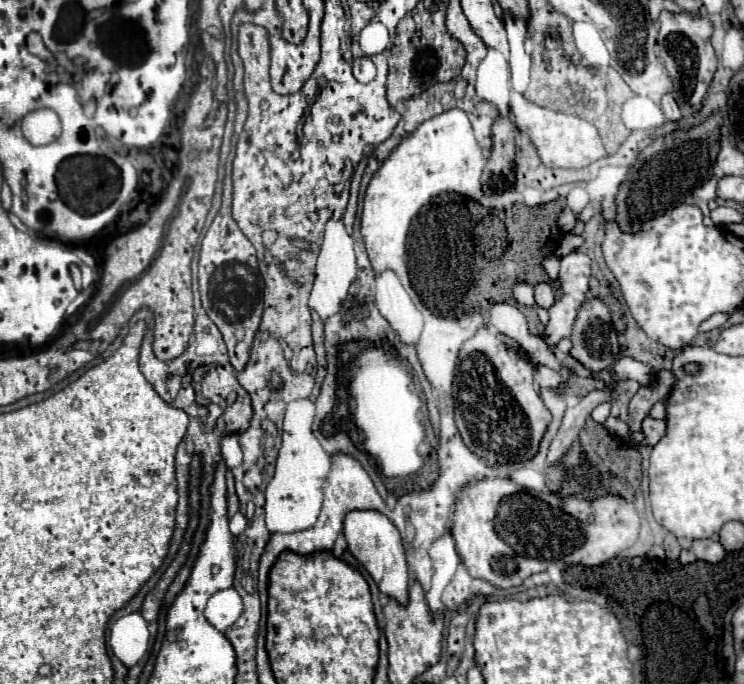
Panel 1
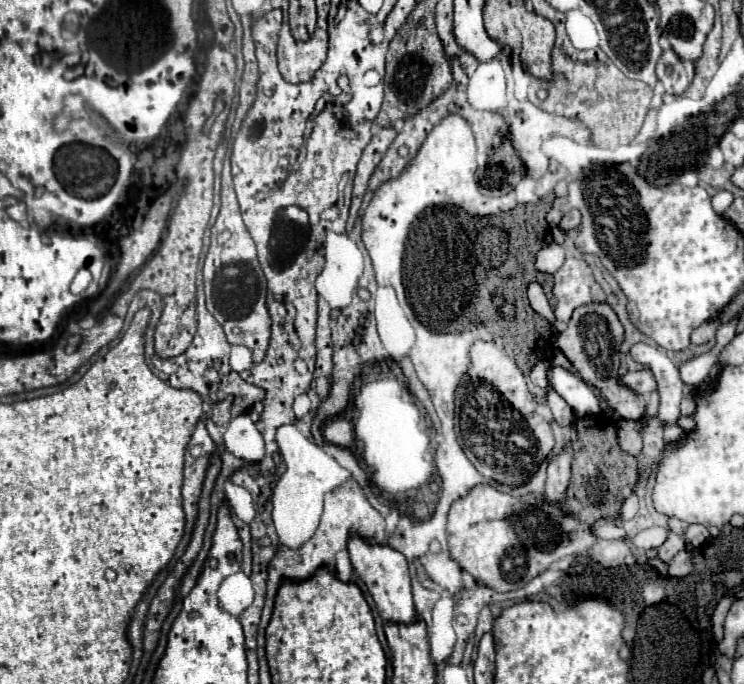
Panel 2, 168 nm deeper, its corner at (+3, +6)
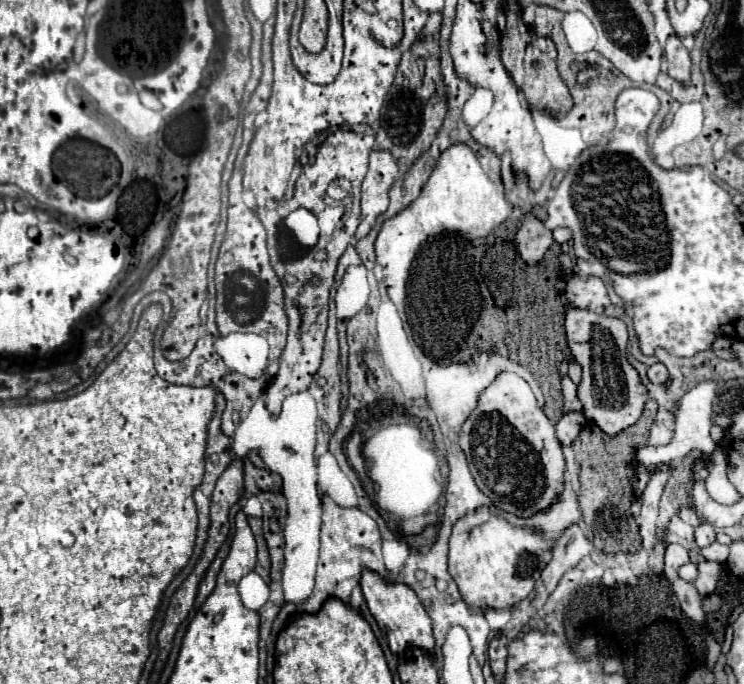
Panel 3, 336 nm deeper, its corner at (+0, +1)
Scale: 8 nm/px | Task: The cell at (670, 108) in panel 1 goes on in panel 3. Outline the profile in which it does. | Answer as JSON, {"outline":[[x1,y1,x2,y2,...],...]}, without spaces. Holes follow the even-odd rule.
{"outline":[[671,34,665,44,665,68,669,76,677,78,679,82,689,82,689,70,691,70,691,58,689,50,683,46,681,38,677,34]]}

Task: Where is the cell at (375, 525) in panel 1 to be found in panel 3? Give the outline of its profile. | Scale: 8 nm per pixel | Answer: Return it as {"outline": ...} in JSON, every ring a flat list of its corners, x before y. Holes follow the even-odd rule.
{"outline":[[365,570,363,578,361,578,361,590,363,590,365,602,367,602,373,618,377,620,381,632,389,640,391,652,399,660,405,660,403,654,409,648,419,648,419,650,425,650,429,656,433,656,435,638,433,638,433,630,431,630,431,618,427,616,425,608,421,606,417,594,413,590,409,590,409,586,405,586,405,584,387,584,387,582,383,582,383,578,379,574,373,574,371,570]]}

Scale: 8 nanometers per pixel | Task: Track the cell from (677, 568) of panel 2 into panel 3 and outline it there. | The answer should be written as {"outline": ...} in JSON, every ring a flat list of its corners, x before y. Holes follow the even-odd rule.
{"outline":[[701,560,701,562,699,562,699,576,697,576,697,580,693,582,693,586,699,590,701,596,711,594,711,592,715,590,717,582,719,582,721,572,723,572,723,564]]}

